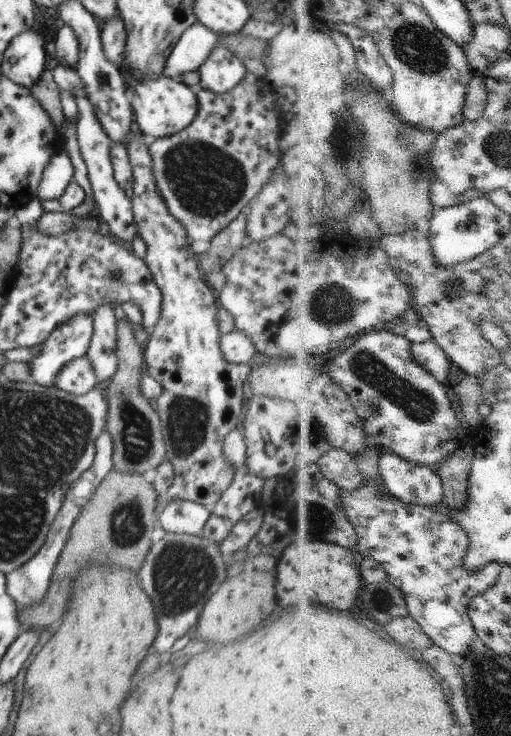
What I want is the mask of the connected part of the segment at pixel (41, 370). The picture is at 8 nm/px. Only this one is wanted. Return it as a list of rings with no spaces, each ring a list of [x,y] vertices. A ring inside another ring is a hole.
[[[76,314],[72,320],[56,326],[38,356],[28,363],[32,381],[46,388],[54,385],[64,364],[86,357],[92,336],[93,320],[86,314]]]

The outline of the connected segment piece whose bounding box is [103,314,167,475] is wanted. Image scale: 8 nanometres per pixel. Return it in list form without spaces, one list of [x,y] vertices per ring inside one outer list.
[[[119,314],[116,322],[118,366],[114,376],[108,380],[107,388],[103,391],[109,406],[105,429],[112,436],[114,467],[122,472],[143,475],[147,470],[157,469],[166,460],[167,450],[158,413],[140,392],[140,374],[144,371],[142,368],[144,348],[134,338],[136,328]]]

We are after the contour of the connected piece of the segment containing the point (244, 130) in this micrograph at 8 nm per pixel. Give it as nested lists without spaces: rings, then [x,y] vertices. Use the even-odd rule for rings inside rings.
[[[246,72],[240,84],[224,94],[214,94],[204,88],[196,88],[198,114],[188,128],[175,135],[159,138],[148,147],[152,158],[153,174],[161,196],[173,218],[184,226],[190,240],[211,242],[211,240],[240,213],[250,206],[253,198],[268,178],[272,178],[274,170],[280,164],[282,141],[290,134],[282,128],[281,108],[278,108],[278,94],[265,78],[257,78]]]

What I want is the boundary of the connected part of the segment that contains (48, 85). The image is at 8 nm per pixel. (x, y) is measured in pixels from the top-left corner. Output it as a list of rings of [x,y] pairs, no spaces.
[[[44,69],[40,80],[32,88],[29,88],[29,91],[34,95],[38,104],[46,109],[58,136],[60,136],[65,118],[61,105],[61,91],[53,79],[52,70]]]

